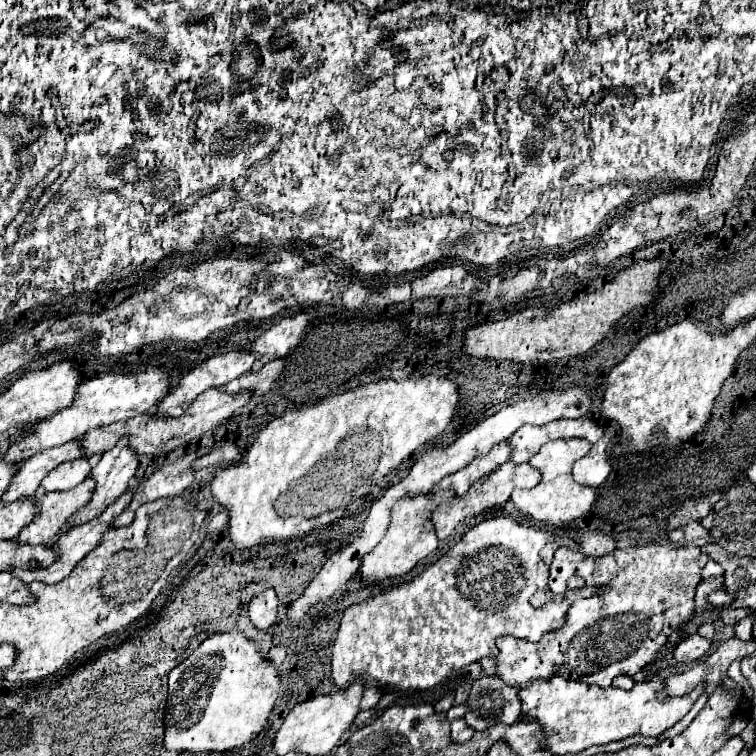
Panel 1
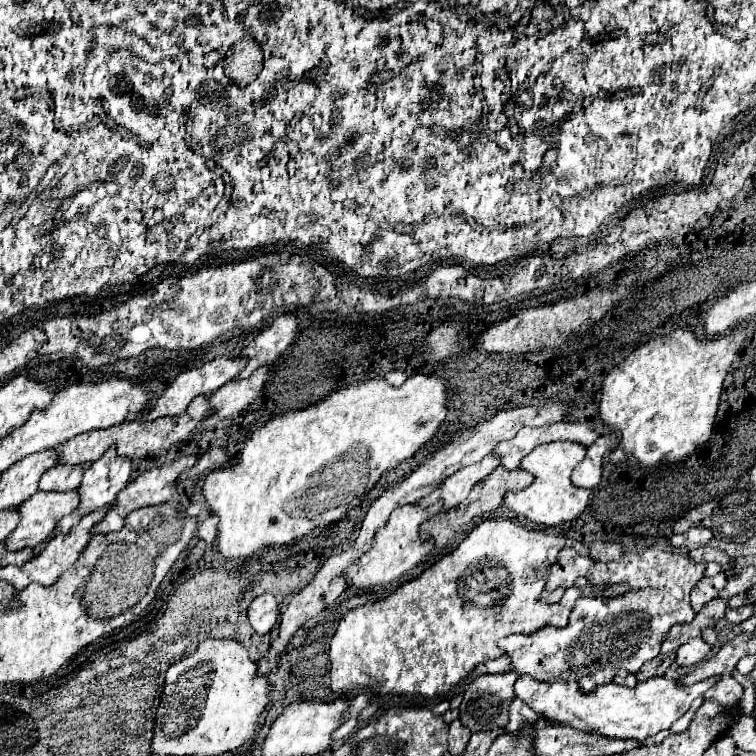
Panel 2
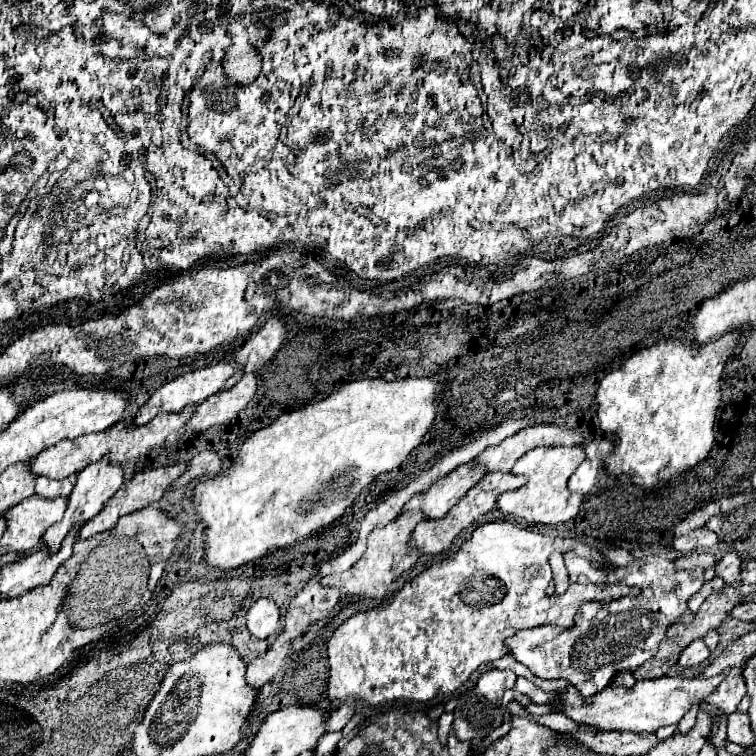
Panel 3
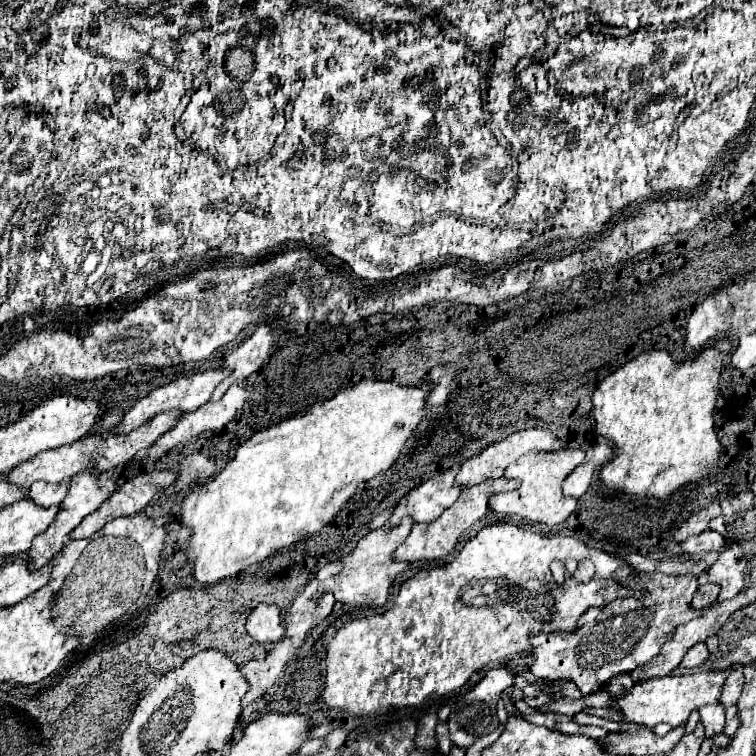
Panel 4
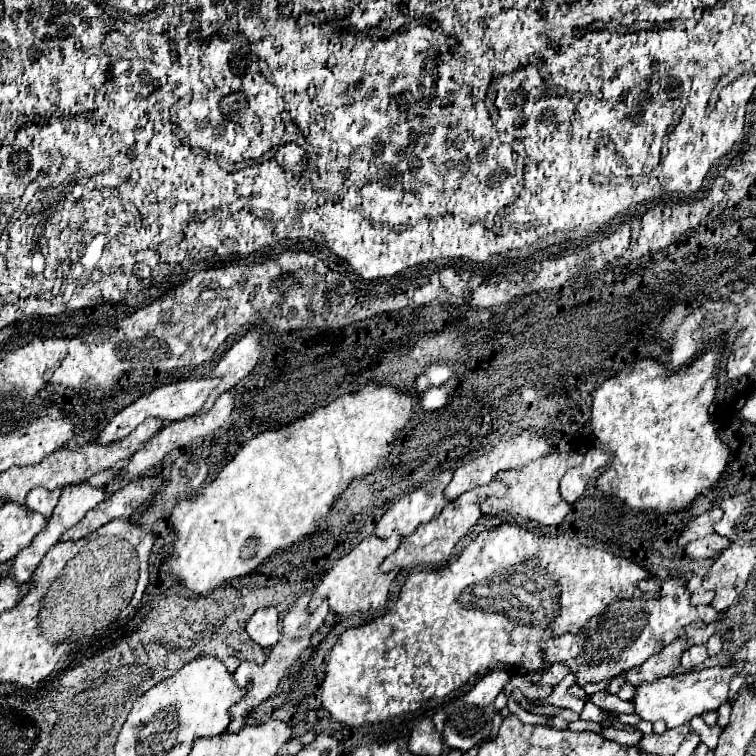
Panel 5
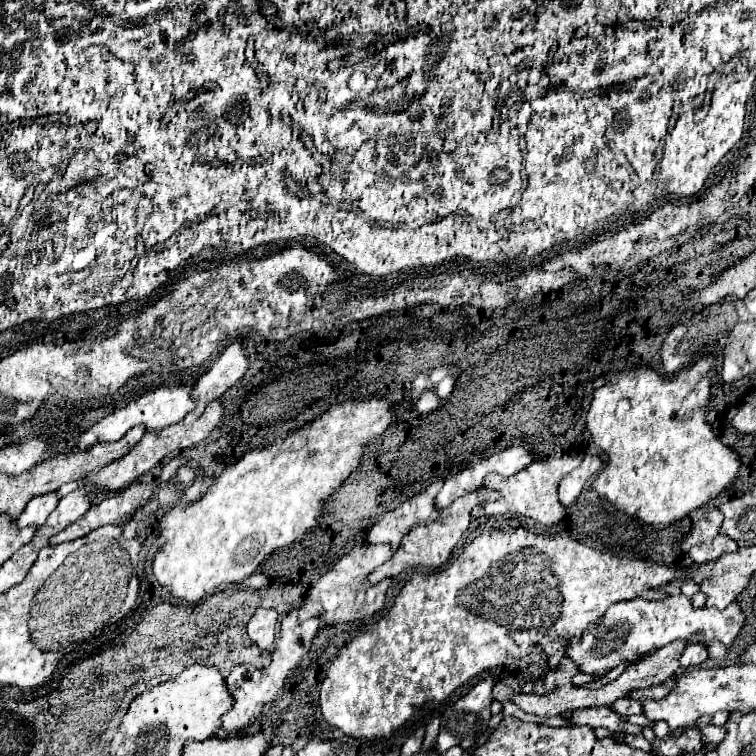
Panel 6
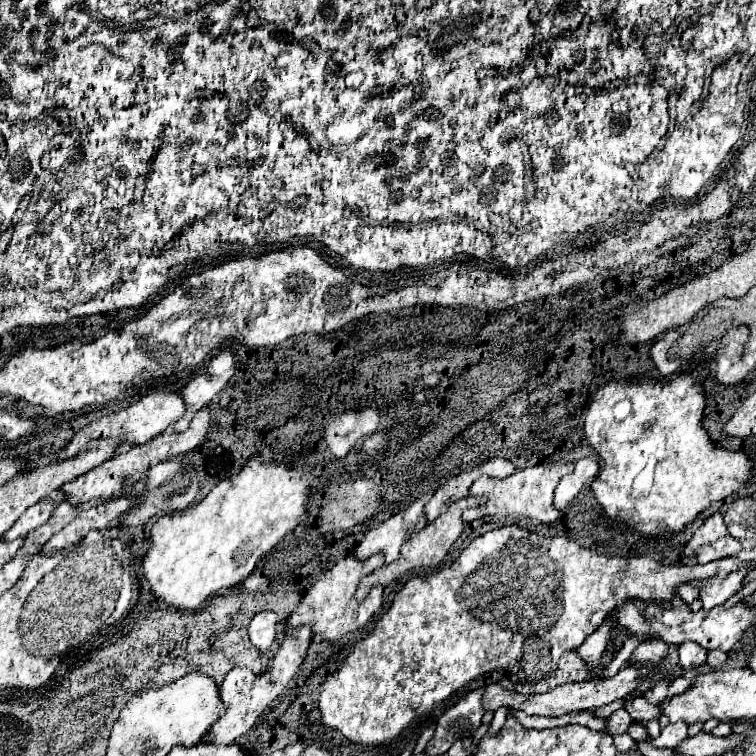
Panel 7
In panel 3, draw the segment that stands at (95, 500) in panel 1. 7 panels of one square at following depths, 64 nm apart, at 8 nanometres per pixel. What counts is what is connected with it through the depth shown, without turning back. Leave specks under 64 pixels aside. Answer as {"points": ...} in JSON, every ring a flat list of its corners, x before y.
{"points":[[106,454,102,460,98,460,98,462,90,464,90,466,86,466,86,468,78,474,78,482,76,482,76,486,74,486,74,490,72,490,72,494,70,494,70,502,68,502,68,508,66,508,66,512,64,512,64,518,48,528,48,532,44,534,44,544,52,544,52,548,56,548,56,544,60,544,60,540,64,540,64,536,66,536,80,520,90,520,90,518,94,518,94,516,104,508,104,504,118,492,118,488,120,488,122,484,124,484,124,470,122,470,118,464,110,464,108,454]]}

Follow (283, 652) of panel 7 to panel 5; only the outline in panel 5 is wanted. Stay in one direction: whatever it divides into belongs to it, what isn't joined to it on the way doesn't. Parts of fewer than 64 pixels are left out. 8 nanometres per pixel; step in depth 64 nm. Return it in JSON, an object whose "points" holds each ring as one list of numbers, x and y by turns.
{"points":[[306,592,306,594,296,602,296,606,284,616,284,620,282,620,282,638,280,638,280,642,268,652,266,662,264,662,264,664,244,662,244,664,240,664,238,670,234,672,236,682,246,688,246,696,232,706,232,718,238,718,238,716,242,716,242,714,246,714,246,712,256,710,264,700,270,698,270,694,276,692,278,682,280,682,280,678,284,676,284,672,298,660,300,652,310,644,310,636,314,634,314,630,322,626,324,618,326,618,326,614,328,614,328,602,324,600,320,608,316,608,314,612,308,612,310,594,312,594,312,592]]}

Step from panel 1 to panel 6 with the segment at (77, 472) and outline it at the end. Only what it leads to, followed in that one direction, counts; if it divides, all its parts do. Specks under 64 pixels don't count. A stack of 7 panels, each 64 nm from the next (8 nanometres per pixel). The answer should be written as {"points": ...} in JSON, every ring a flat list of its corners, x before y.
{"points":[[48,492,48,494,40,494,40,496,34,496,24,512,20,514,18,518,18,524,24,528,28,524,38,524,42,526,44,520,50,516,50,512,58,506,58,494,56,492]]}

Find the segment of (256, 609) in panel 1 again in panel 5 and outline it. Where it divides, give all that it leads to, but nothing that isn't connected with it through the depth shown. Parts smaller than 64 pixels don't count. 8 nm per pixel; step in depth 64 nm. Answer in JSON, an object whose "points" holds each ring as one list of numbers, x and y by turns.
{"points":[[260,608,256,610,250,620,246,622,246,632,254,642,258,642,262,648,270,648,278,644,280,630,278,630,278,610,276,608]]}

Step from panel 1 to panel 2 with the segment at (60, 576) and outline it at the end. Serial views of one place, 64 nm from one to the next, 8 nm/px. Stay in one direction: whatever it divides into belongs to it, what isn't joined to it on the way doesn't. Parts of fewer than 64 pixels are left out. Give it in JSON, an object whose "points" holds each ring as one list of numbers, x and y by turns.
{"points":[[108,504,108,506,104,506,104,508,100,508,100,510,96,510,96,512,92,512,92,516,86,516,86,520,80,520,80,524,76,526,76,528,72,528,68,534,58,534,58,536,54,536,48,544,46,544,46,548,40,552,40,556,36,556,36,560,28,560,26,564,22,564,20,568,18,566,4,566,4,580,8,580,10,584,14,584,18,590,22,590,22,588,26,588,28,584,32,584,32,582,38,582,38,584,42,584,42,586,50,586,50,584,54,584,76,560,78,560,78,556,82,554,82,550,88,546,88,542,92,540,92,528,100,522,100,520,104,520,104,516,110,512,110,508,112,508,114,504]]}

